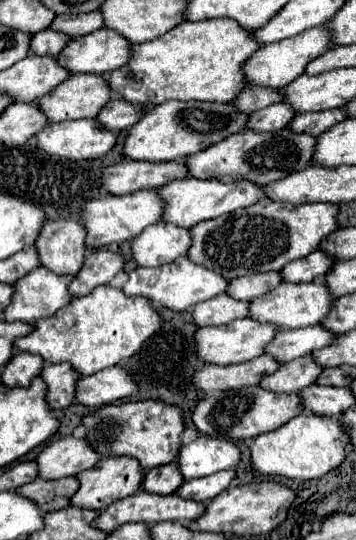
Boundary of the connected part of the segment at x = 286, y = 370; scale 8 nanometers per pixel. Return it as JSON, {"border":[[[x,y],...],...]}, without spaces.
{"border":[[[302,356],[288,364],[282,364],[276,372],[264,376],[260,380],[260,386],[264,390],[272,390],[272,392],[286,392],[286,394],[298,392],[298,390],[314,384],[320,372],[322,372],[322,368],[318,364],[314,364],[312,356]]]}

